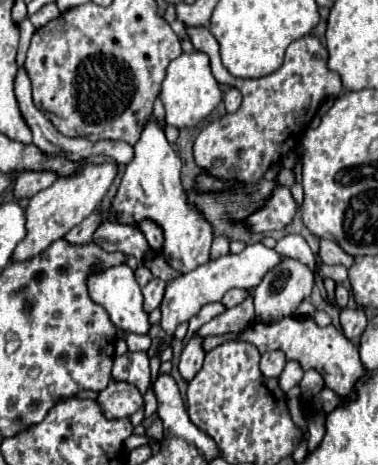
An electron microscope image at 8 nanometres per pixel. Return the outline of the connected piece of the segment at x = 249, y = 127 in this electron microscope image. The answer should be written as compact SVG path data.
M186 27L186 31L194 47L210 57L214 79L242 91L240 109L236 113L226 113L224 117L212 121L196 137L194 159L198 167L208 171L212 177L256 183L268 167L278 165L290 151L296 149L320 103L330 95L342 93L340 75L328 69L328 51L314 35L306 35L290 43L286 49L284 65L272 75L260 79L236 79L222 65L218 55L218 43L208 29Z

